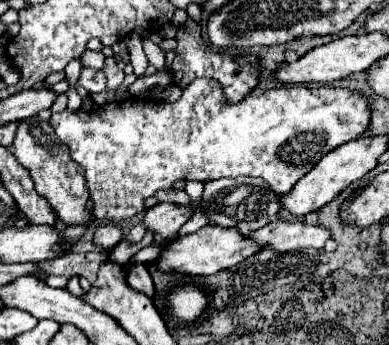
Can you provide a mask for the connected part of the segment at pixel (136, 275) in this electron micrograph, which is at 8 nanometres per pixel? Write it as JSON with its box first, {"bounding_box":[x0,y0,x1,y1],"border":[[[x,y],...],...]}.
{"bounding_box":[127,264,155,296],"border":[[[133,264],[129,268],[129,276],[127,276],[127,282],[131,288],[143,292],[145,296],[153,296],[155,288],[153,288],[153,280],[149,276],[149,270],[145,264]]]}

